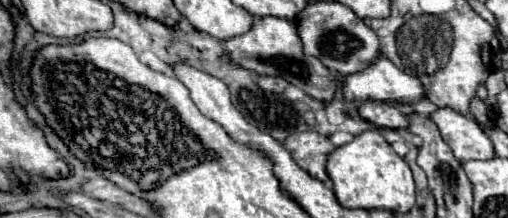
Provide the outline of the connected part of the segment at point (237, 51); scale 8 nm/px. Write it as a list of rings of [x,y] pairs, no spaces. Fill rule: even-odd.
[[[276,16],[256,18],[246,34],[228,38],[224,42],[224,48],[226,48],[224,58],[234,66],[242,66],[260,76],[282,76],[286,82],[302,88],[308,96],[324,102],[330,102],[334,98],[336,78],[318,58],[306,56],[302,52],[302,42],[298,40],[296,26],[286,18],[276,18]]]

